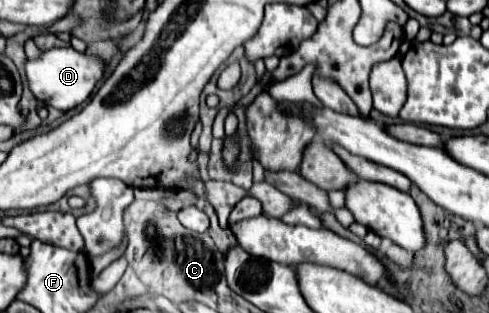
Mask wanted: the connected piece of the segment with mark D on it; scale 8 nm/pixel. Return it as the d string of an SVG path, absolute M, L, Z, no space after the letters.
M72 46L68 48L52 48L44 52L40 58L26 60L24 72L26 72L26 82L34 98L44 102L46 106L58 108L58 110L72 110L78 104L82 104L94 90L96 82L104 74L104 64L96 56L80 54Z

